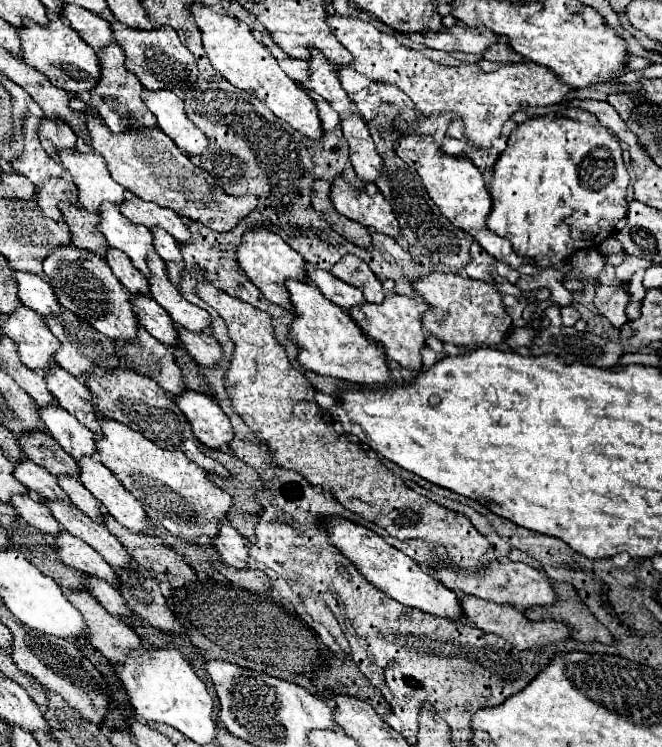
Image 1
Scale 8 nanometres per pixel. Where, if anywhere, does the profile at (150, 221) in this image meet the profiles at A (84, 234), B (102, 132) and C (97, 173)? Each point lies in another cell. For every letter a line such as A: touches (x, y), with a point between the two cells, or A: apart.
A: apart
B: touches (159, 205)
C: touches (125, 199)

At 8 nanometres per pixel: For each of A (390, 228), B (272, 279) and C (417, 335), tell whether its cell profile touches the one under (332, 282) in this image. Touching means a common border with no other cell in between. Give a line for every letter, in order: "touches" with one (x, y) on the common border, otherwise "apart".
A: apart
B: touches (307, 274)
C: touches (357, 305)

